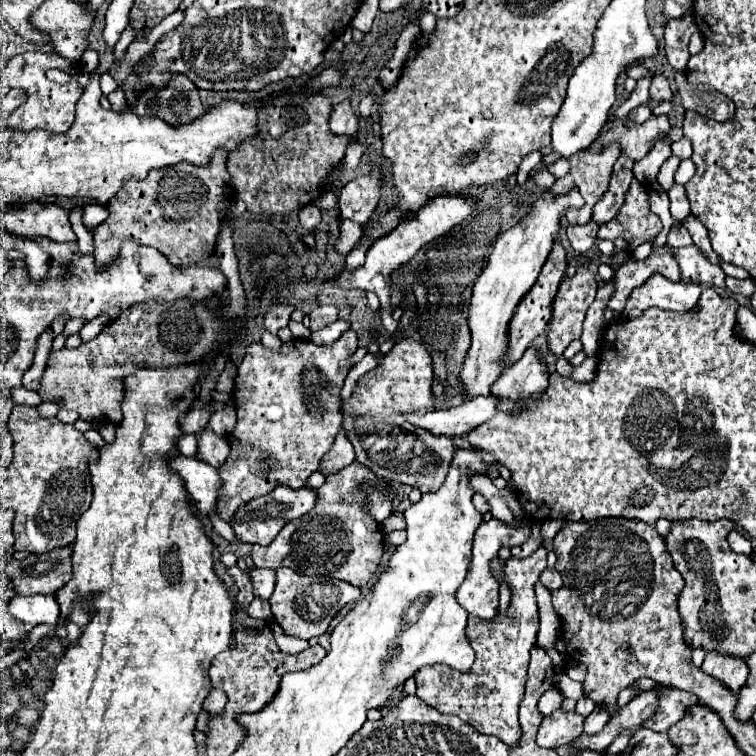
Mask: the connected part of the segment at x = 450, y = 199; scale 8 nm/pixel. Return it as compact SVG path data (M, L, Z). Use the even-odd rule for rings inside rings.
M444 195L444 197L432 199L432 203L428 203L428 207L422 207L412 219L404 219L404 223L400 223L400 227L396 227L396 231L390 231L388 235L384 235L384 239L378 239L376 243L372 243L372 247L366 253L366 263L360 269L356 269L354 273L342 271L338 277L338 283L348 289L356 287L356 289L364 289L364 291L374 291L382 303L382 311L380 311L382 313L382 329L388 335L394 333L398 327L398 321L392 319L392 309L388 307L388 303L390 303L390 275L396 269L400 269L404 263L408 263L422 245L446 235L450 229L454 229L462 221L466 221L476 209L478 209L478 201L474 197L466 197L466 195L456 195L456 197Z

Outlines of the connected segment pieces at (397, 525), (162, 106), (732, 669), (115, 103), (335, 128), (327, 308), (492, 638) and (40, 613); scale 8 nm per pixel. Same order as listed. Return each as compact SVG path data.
M394 511L394 513L382 523L382 535L384 535L384 539L388 539L388 535L390 535L392 531L402 529L404 525L406 525L406 523L404 523L404 515L398 513L398 511Z
M172 75L168 87L152 87L136 99L138 115L154 115L170 125L188 123L204 113L200 89L186 75Z
M718 651L706 653L702 669L724 681L724 685L732 691L738 691L748 679L748 665L744 659L736 659L736 655L724 655Z
M116 89L108 95L108 101L112 105L112 111L122 111L124 107L128 107L128 101L126 101L126 95L122 89Z
M344 99L334 107L329 119L330 130L337 135L357 136L359 133L359 118L356 117L350 99Z
M320 305L320 307L312 309L308 313L308 317L310 317L310 331L318 331L338 319L338 309L332 305Z
M544 521L540 527L542 545L526 559L508 559L500 565L500 559L492 561L492 571L498 581L506 579L512 589L512 601L506 613L498 613L494 619L484 621L480 617L470 615L466 635L476 653L472 671L460 673L450 667L438 667L438 671L424 671L424 667L416 673L416 695L424 699L430 707L440 713L450 713L470 723L482 735L496 735L508 745L516 745L520 739L520 723L518 723L518 707L524 697L526 669L530 659L530 649L536 645L538 633L538 609L534 585L540 581L540 571L546 569L546 547L544 543L554 539L562 529L562 521Z
M28 595L28 597L14 597L8 605L10 613L28 625L56 625L60 607L52 595Z

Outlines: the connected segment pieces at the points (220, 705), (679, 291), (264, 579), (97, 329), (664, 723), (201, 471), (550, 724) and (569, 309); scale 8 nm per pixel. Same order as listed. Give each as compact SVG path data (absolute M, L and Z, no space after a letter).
M212 688L204 701L204 710L211 714L221 715L227 703L227 696L221 689Z
M652 275L652 279L646 279L636 291L630 295L624 313L619 321L632 320L644 313L648 307L660 307L670 311L688 311L694 307L700 299L702 287L696 283L684 283L684 281L670 281L664 279L664 275Z
M252 569L250 573L252 585L254 585L254 595L262 599L270 599L274 591L274 581L276 581L276 571L272 569Z
M100 315L100 317L86 323L79 331L79 335L84 342L89 341L96 337L96 335L98 335L110 322L109 317Z
M660 687L660 699L658 699L656 713L652 719L644 721L642 727L648 727L652 731L668 731L668 727L672 727L684 717L686 707L694 703L698 703L698 699L692 693L668 691L666 687Z
M180 455L180 459L176 457L170 463L170 467L180 471L182 479L186 481L186 491L190 493L190 499L196 503L200 515L208 517L212 511L216 511L216 503L222 491L222 479L218 475L218 469L206 465L200 459L184 455Z
M554 711L552 715L546 715L542 719L536 741L540 747L548 747L548 749L572 743L572 739L576 739L582 733L582 723L584 717L576 715L574 711L570 713Z
M578 267L576 275L570 277L570 283L564 279L560 285L550 321L552 329L548 333L548 345L556 355L562 355L566 345L580 337L580 323L584 321L587 308L594 301L597 291L595 274L586 267Z

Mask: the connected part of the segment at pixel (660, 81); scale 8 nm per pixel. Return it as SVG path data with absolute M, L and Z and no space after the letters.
M654 75L654 77L652 77L650 97L652 97L654 101L658 101L658 103L660 103L660 101L672 101L674 93L672 93L670 83L668 83L668 79L666 79L664 75Z

